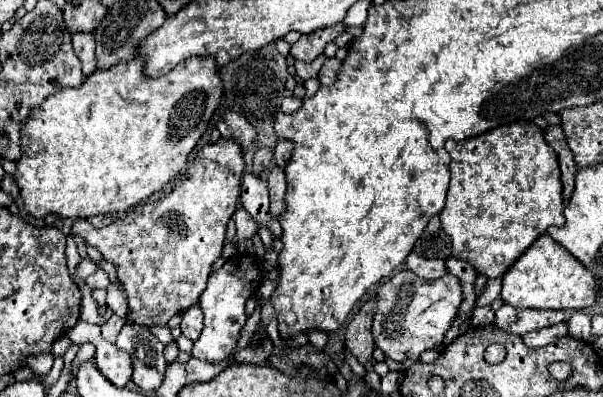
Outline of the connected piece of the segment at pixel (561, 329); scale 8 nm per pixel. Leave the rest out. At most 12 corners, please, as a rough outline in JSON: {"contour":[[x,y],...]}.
{"contour":[[566,322],[524,334],[530,348],[542,348],[566,336]]}

